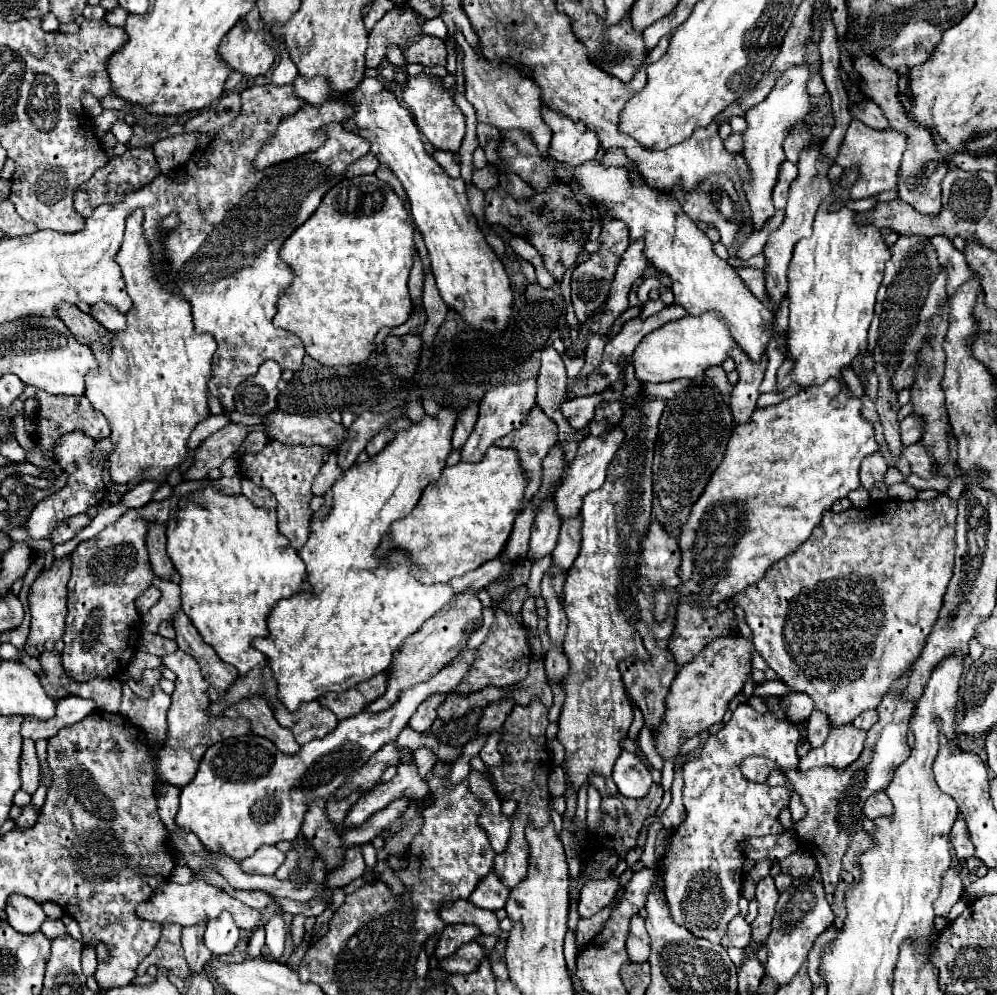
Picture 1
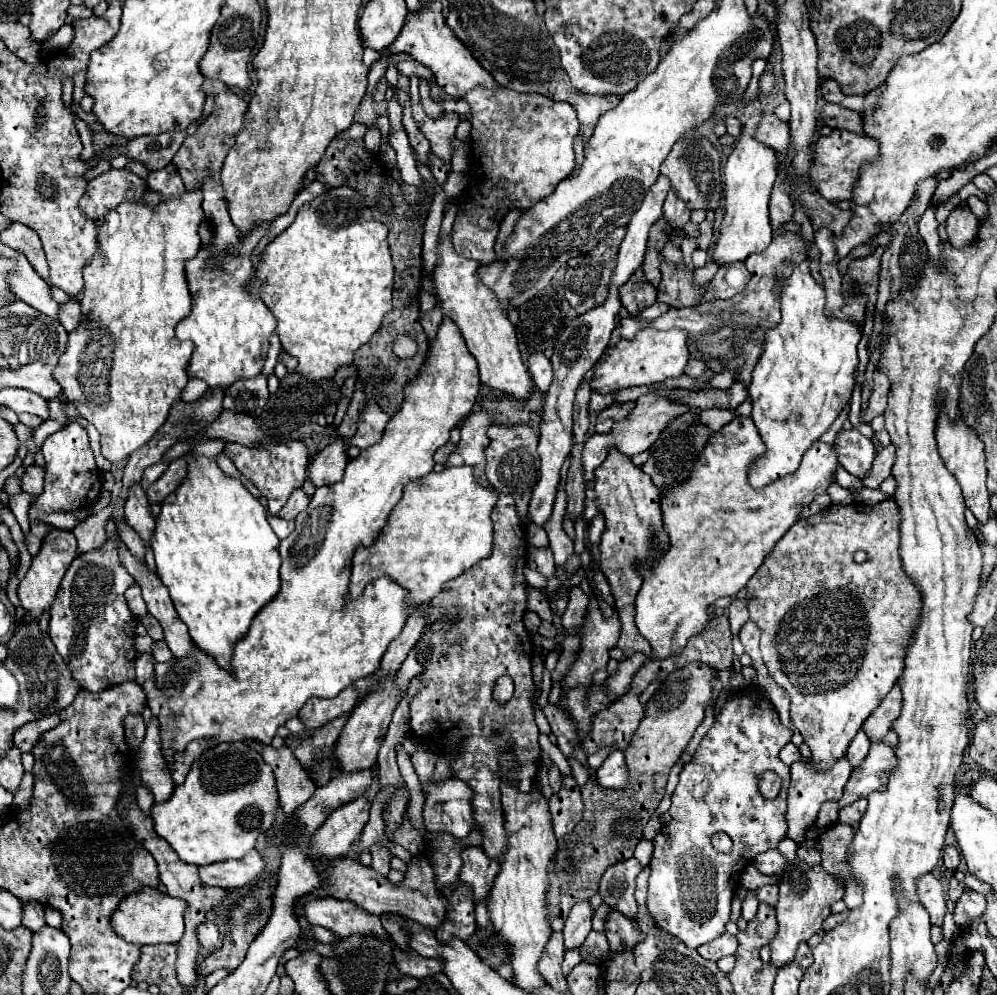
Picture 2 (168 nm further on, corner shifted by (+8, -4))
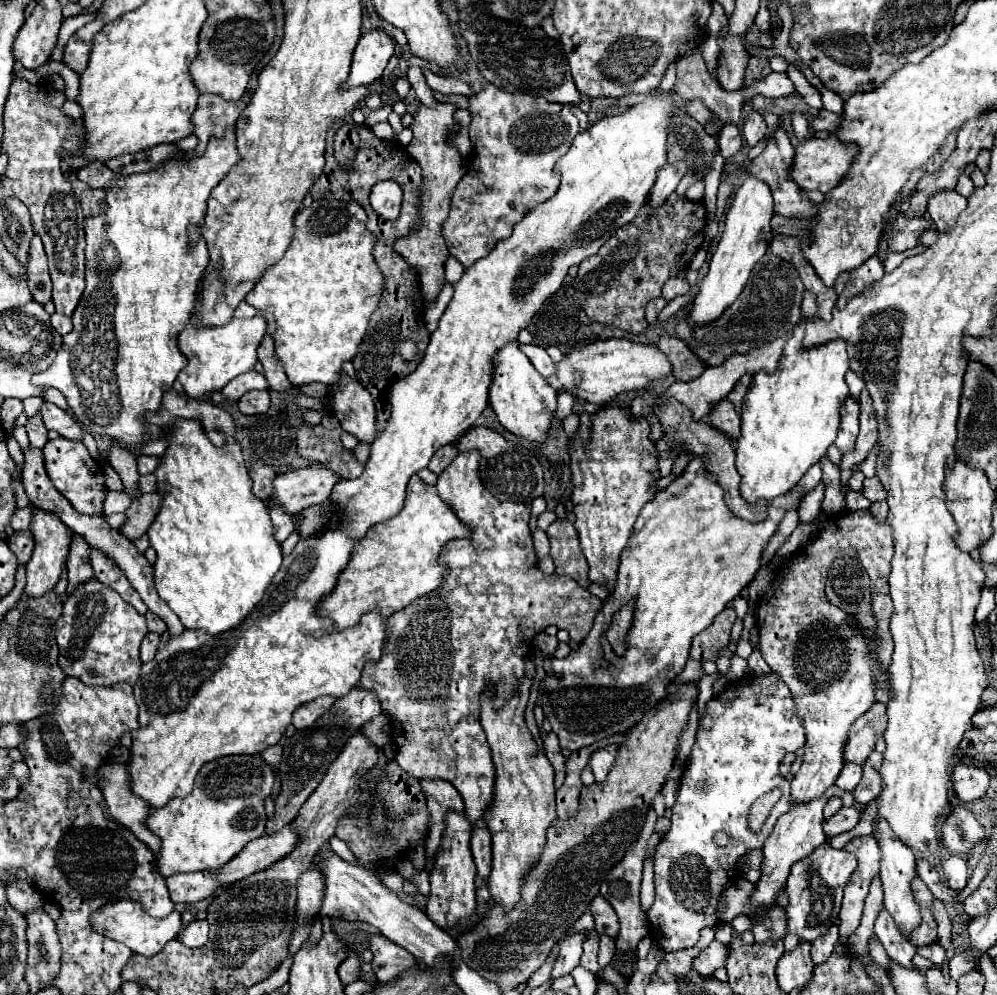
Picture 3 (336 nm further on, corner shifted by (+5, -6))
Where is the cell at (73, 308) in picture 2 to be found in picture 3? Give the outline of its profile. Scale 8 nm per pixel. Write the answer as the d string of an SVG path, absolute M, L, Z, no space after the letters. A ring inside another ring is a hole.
M57 312L51 316L51 326L61 334L61 336L65 336L65 334L69 334L71 332L71 320L67 318L67 316L59 316Z

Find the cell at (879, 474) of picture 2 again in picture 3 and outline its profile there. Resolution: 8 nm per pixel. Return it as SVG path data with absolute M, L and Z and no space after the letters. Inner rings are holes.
M867 478L867 480L865 480L863 496L865 496L867 500L871 500L871 502L881 502L881 500L885 500L885 492L883 492L883 486L879 484L879 480Z

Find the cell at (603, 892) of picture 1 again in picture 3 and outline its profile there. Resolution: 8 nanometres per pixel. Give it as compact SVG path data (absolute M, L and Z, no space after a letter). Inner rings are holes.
M571 934L571 936L565 936L561 942L559 942L559 956L555 960L555 966L553 966L553 972L551 976L553 978L561 978L561 976L567 976L575 966L579 966L579 958L581 958L581 946L583 946L583 934Z

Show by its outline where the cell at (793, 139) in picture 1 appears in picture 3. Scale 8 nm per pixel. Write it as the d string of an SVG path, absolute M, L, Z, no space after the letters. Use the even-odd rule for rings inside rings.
M751 112L743 124L743 136L747 140L749 146L755 146L763 136L767 134L767 126L765 120L759 112Z

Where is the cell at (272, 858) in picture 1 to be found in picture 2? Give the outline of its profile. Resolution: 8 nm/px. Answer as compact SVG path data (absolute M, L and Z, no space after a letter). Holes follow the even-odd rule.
M248 852L242 860L228 860L228 862L216 862L200 868L200 880L204 880L208 886L246 886L252 884L266 868L266 860L256 852Z

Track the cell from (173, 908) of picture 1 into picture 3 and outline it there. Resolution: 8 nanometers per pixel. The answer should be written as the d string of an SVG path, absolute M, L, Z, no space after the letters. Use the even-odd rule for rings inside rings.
M117 900L117 902L105 904L103 908L99 908L99 910L95 910L91 914L91 928L95 932L101 932L103 936L115 940L115 942L125 944L135 954L155 956L159 950L163 950L163 946L169 940L173 940L181 932L181 914L179 912L171 912L165 918L153 918L153 916L147 916L141 910L141 904L139 902Z

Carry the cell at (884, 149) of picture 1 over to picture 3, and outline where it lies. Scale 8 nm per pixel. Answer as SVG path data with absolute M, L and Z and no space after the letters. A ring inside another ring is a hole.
M837 136L809 138L795 148L789 178L803 190L819 190L819 192L827 194L831 188L837 186L837 182L841 182L845 172L851 168L851 162L853 162L855 154L857 154L857 146L855 144L845 146L843 142L839 142Z

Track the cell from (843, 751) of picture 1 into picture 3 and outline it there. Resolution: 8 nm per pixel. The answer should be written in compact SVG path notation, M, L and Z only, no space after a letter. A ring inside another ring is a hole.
M831 786L831 788L825 792L823 798L813 800L811 804L791 806L787 814L779 816L779 820L777 820L777 824L775 824L771 836L767 838L767 844L763 846L763 856L765 856L765 858L763 858L763 866L761 866L761 868L763 868L763 870L761 870L763 874L761 874L761 878L759 878L759 884L755 884L755 890L753 890L751 900L749 900L751 912L753 912L751 916L763 914L763 912L767 912L767 908L775 906L779 892L785 890L785 880L787 880L787 876L789 876L791 864L795 864L795 862L807 858L819 844L825 842L825 832L823 832L821 824L823 824L823 806L825 806L825 802L827 802L829 796L841 796L843 806L855 807L860 811L865 809L865 805L855 801L853 794L839 792L839 788Z

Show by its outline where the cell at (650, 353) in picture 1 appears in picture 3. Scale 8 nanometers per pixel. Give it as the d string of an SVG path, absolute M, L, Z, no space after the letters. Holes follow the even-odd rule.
M609 338L609 340L591 340L587 346L577 346L575 350L567 352L563 360L557 362L555 376L549 376L547 382L555 390L563 390L579 400L603 406L617 394L647 388L653 380L665 378L671 370L673 368L667 362L667 356L653 344L653 340L641 342L641 340ZM575 372L581 374L579 384L573 378Z

